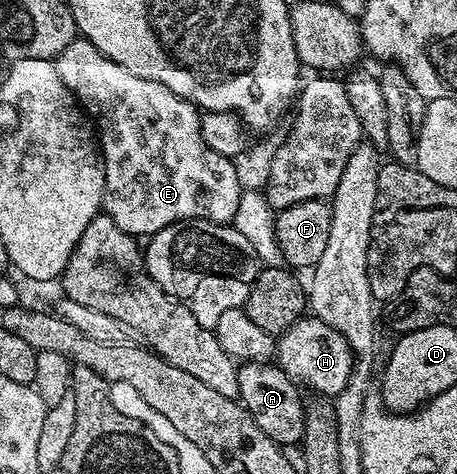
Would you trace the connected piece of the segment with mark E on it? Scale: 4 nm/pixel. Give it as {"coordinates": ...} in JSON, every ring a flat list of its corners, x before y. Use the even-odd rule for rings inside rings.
{"coordinates":[[82,38,69,42,53,63,57,74,61,74,61,82,75,95,97,129,105,170,102,211,121,230,136,238,150,238,176,220,214,220,217,224,234,221,241,195,236,161,207,147,199,129,200,109,173,96,169,86,161,86,161,82,129,74,125,66,117,66,97,46]]}

